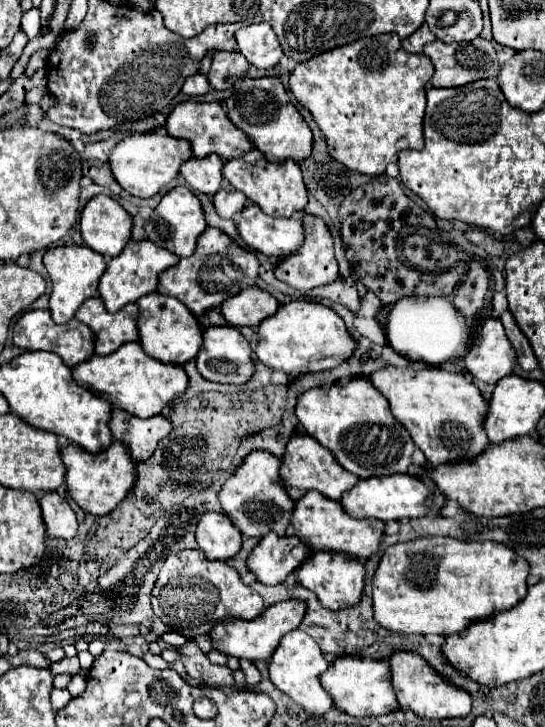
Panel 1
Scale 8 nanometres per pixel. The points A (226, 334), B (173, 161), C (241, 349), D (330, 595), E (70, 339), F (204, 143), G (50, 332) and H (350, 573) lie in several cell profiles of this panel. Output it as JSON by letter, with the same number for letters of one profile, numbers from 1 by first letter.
{"A":1,"B":2,"C":1,"D":3,"E":4,"F":5,"G":4,"H":3}

